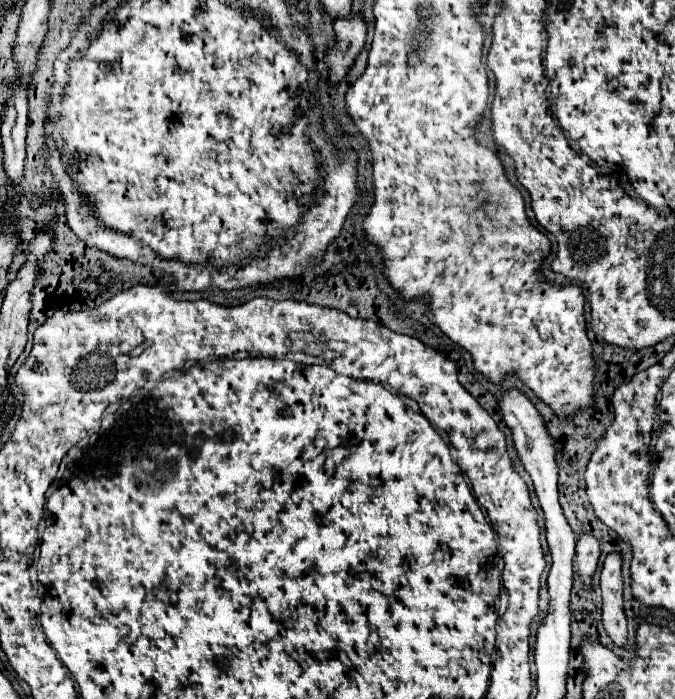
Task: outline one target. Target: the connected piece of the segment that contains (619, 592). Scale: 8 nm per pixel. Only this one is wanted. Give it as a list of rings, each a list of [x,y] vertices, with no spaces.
[[[607,554],[601,570],[601,594],[603,594],[603,626],[617,646],[627,640],[627,620],[623,614],[623,580],[621,580],[621,554]]]

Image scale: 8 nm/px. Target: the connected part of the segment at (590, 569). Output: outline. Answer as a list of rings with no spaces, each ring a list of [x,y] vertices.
[[[581,534],[577,542],[577,554],[575,554],[575,572],[581,576],[581,582],[585,588],[591,588],[591,578],[595,574],[597,562],[599,562],[599,540],[591,534]]]

